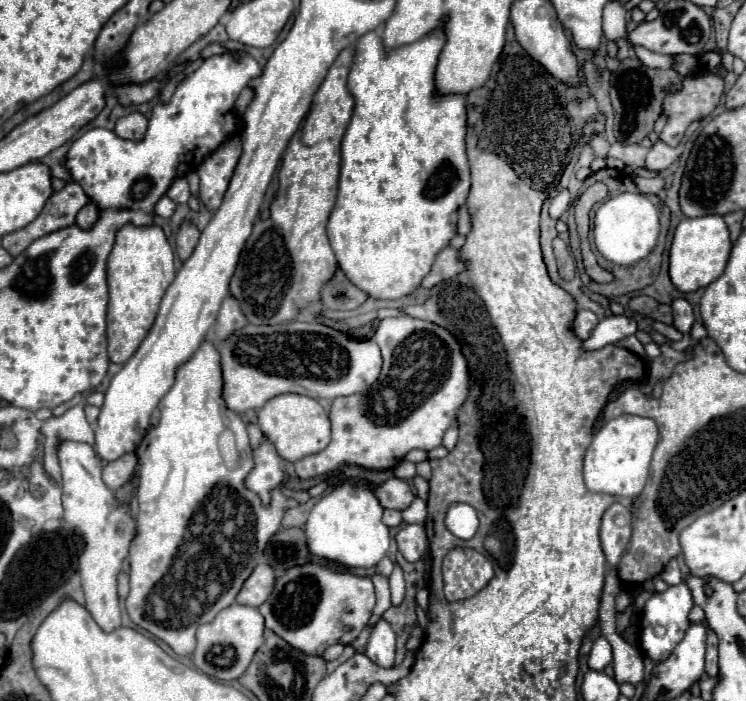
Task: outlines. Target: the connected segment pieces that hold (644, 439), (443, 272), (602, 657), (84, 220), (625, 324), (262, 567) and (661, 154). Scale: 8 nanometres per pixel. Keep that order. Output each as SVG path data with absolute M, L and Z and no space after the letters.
M624 414L606 422L594 434L594 440L584 456L584 482L592 492L638 498L648 482L650 460L658 444L658 426L652 418Z
M448 246L438 254L430 274L422 280L422 288L432 288L432 286L436 286L436 284L440 284L444 280L452 280L460 272L464 272L466 268L468 268L468 262L462 260L460 250Z
M600 636L596 642L594 642L594 646L592 646L592 652L590 652L590 658L588 658L588 666L592 668L592 670L604 670L608 664L612 662L612 646L610 646L610 642L604 638L604 636Z
M88 202L88 204L78 212L78 216L76 216L76 224L78 224L80 228L90 228L90 226L94 224L96 216L98 216L98 208L96 208L96 204L94 204L94 202Z
M608 316L600 320L600 324L592 330L592 336L584 340L584 350L598 350L606 344L614 344L630 334L636 334L638 324L630 316Z
M258 564L244 582L242 590L238 592L236 602L258 608L268 598L268 592L272 592L272 580L274 580L272 568L268 564Z
M658 140L652 146L652 150L648 152L648 156L646 156L646 170L654 170L654 172L666 170L680 154L682 154L682 146L670 148L668 144L664 144L664 142Z

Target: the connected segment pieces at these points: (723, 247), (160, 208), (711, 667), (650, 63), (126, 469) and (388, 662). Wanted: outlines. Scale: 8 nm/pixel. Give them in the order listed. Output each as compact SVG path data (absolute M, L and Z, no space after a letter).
M702 216L702 218L684 218L676 230L670 248L670 280L678 292L694 292L706 288L722 272L730 256L730 234L722 216Z
M162 196L162 198L158 200L156 208L154 208L154 212L156 212L158 216L162 216L162 218L170 218L170 216L174 214L174 210L176 210L176 204L174 204L168 196Z
M710 630L708 640L706 640L706 674L710 678L718 676L718 638Z
M636 46L636 56L640 58L640 62L648 68L672 68L674 66L674 58L672 56L664 56L664 54L656 54L656 52L648 52L646 48Z
M116 462L104 464L102 480L104 480L104 484L106 484L110 490L116 490L116 488L120 488L122 484L126 484L126 482L132 478L134 468L136 468L136 466L116 466Z
M378 620L374 626L374 632L370 634L370 640L366 644L364 654L382 668L394 666L394 652L396 652L396 636L388 622Z

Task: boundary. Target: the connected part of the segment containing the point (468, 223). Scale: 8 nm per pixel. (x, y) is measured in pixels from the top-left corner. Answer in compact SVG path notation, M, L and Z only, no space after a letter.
M462 206L462 208L458 210L458 214L460 214L460 220L458 220L458 234L464 234L464 236L466 236L466 234L472 230L472 220L470 220L468 208Z

